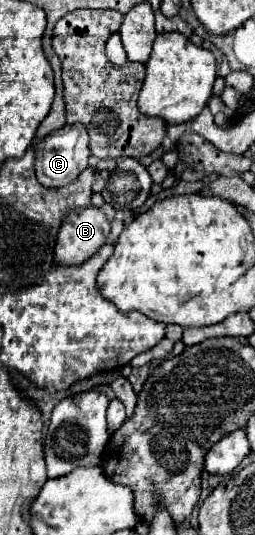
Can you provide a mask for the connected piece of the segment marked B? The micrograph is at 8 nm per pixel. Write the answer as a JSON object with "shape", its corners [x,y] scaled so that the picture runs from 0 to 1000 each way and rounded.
{"shape":[[[345,387],[275,398],[227,436],[212,465],[220,492],[243,499],[322,495],[424,454],[424,439],[431,417],[400,391]]]}

